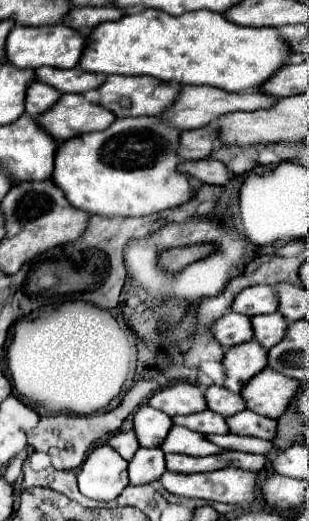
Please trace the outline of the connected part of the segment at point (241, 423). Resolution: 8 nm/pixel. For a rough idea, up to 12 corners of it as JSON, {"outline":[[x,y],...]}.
{"outline":[[249,409],[227,419],[237,435],[273,439],[277,421]]}

